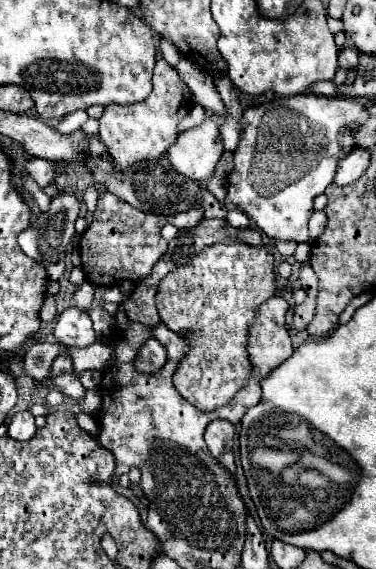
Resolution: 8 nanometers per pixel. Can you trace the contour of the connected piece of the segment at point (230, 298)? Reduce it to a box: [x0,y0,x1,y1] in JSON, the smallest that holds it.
[156,239,274,411]

